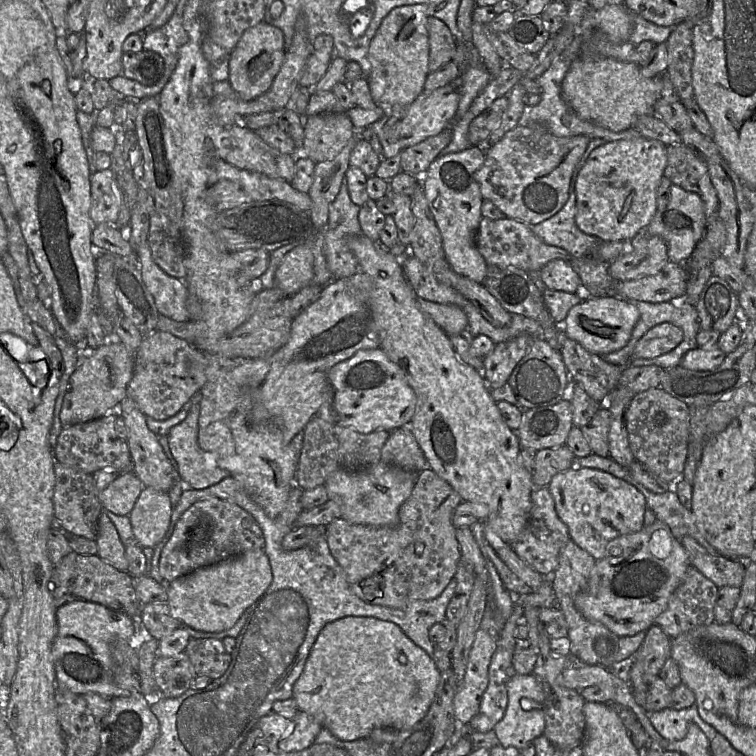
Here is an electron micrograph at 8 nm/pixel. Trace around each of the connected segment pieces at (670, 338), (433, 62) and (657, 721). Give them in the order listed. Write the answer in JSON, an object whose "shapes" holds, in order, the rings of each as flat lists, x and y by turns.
{"shapes":[[[665,322,649,329,634,346,631,359,654,358,672,351,683,339,681,328]],[[429,16,427,22,429,36,429,72,452,62,456,50,456,39,449,27,440,19]],[[696,705,682,710,668,707,661,711,649,713,649,719,659,735,671,742,684,739,690,723,695,723,709,741,717,734,717,731,712,726,701,719]]]}

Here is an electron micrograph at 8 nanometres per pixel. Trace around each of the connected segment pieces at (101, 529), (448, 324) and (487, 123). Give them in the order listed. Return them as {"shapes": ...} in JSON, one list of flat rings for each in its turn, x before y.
{"shapes":[[[102,512,98,518,96,543,98,556,102,560,122,572,127,572,126,546,121,541,116,527,105,512]],[[417,296,420,309,432,318,448,336,466,329,468,319,465,312,455,304,439,304]],[[506,95,497,98,481,115,470,124,468,139,472,146,487,145,491,133,499,126,509,106]]]}

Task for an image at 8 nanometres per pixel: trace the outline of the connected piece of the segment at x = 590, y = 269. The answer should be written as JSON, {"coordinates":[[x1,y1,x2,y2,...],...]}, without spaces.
{"coordinates":[[601,138,597,139,591,139,584,154,582,155,579,163,575,167,575,170,573,171,571,181,570,181,570,189,569,189,569,198,565,205,552,217,538,223,535,225,530,225,532,231,547,245,551,246,556,246,559,248,562,248,566,250,569,255,571,256,571,259,569,261,569,264,573,268,573,270,579,275,582,283,582,288,581,288,581,295,586,295,586,296,592,296,592,297,613,297,615,295,615,289,613,289,613,283,615,281,620,281,620,280,614,280,610,274,609,274,609,265,610,263,602,261,600,259,594,258,591,256,593,251,597,248,597,246,600,244,601,240,595,236,588,235,584,232,582,232,578,226,576,225,575,222,575,213,576,213,576,188,575,188,575,183,578,177,578,173,583,167,584,163,586,162,587,158,589,155,592,153,592,151,602,144,604,144,606,141]]}

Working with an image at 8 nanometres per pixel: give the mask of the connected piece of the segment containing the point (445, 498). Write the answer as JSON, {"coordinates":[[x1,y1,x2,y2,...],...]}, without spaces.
{"coordinates":[[426,468,418,473,410,497,401,505,397,525,351,524,343,518,330,522,326,526,326,540,332,556,345,572,351,591,364,600,360,582,380,575,382,597,368,603,404,609,413,601,440,596,455,577,461,560,452,516,462,502,466,501,447,481]]}

